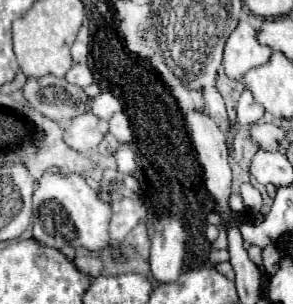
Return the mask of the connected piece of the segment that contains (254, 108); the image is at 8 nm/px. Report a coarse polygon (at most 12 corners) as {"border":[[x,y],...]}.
{"border":[[249,90],[241,94],[237,120],[245,126],[261,120],[265,108],[255,102]]}

